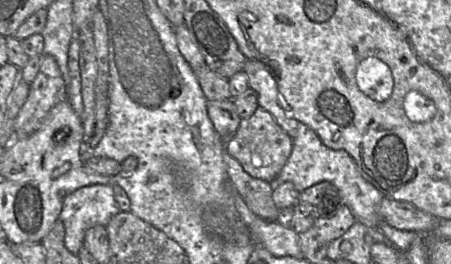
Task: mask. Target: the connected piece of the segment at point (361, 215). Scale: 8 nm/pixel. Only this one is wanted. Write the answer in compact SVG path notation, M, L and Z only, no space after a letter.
M300 122L292 144L289 159L272 182L274 185L292 182L295 189L301 193L317 183L328 181L336 187L341 201L352 211L357 221L369 227L378 227L382 222L379 206L384 195L364 179L356 162L346 151L328 148L311 128Z

